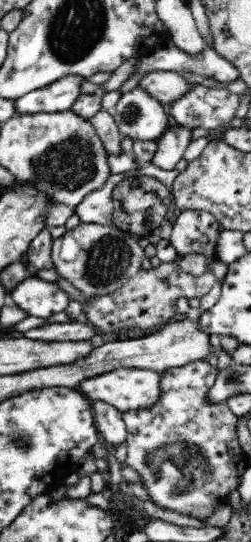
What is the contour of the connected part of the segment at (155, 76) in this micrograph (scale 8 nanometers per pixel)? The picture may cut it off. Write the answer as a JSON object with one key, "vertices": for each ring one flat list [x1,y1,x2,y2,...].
{"vertices":[[152,71,146,73,137,86,166,106,180,98,194,85,198,84,188,83,181,73,174,71]]}

